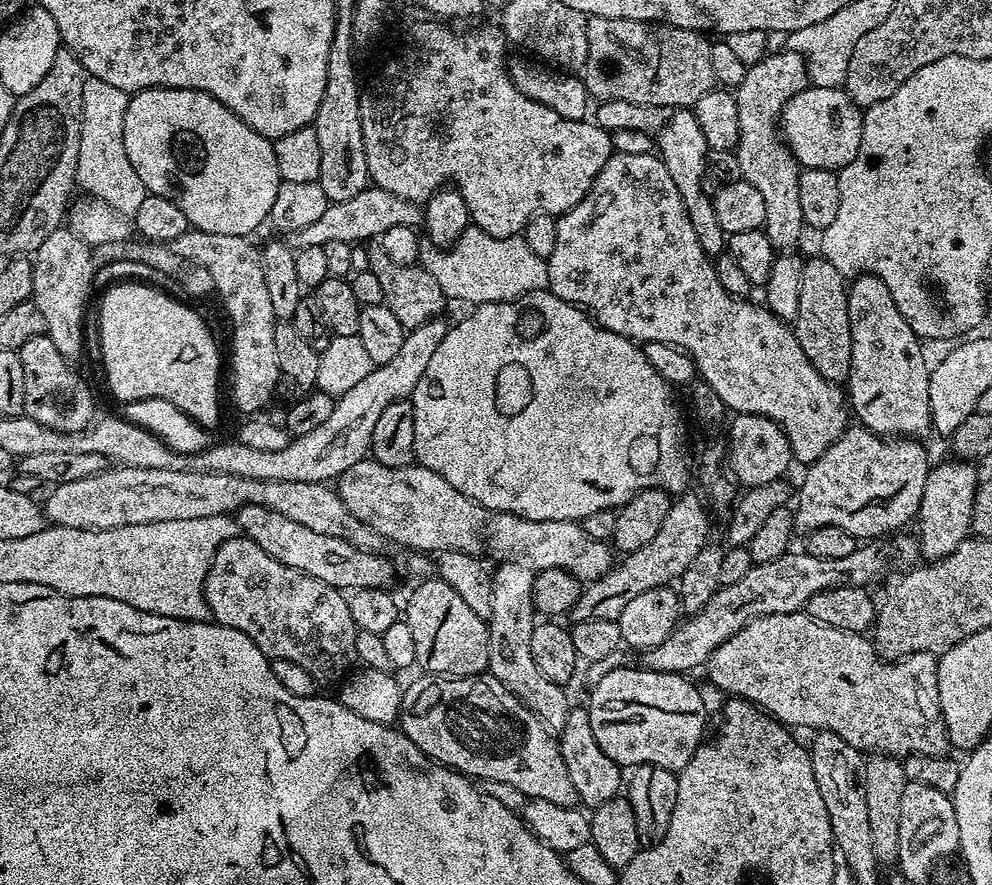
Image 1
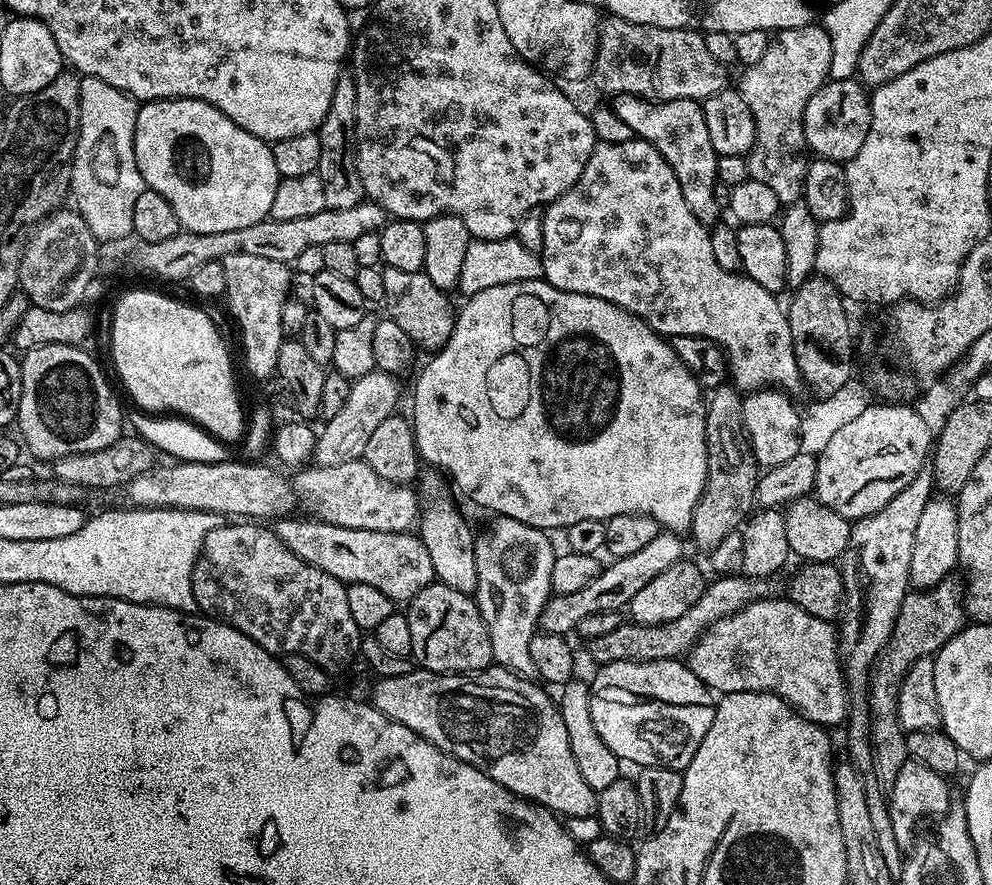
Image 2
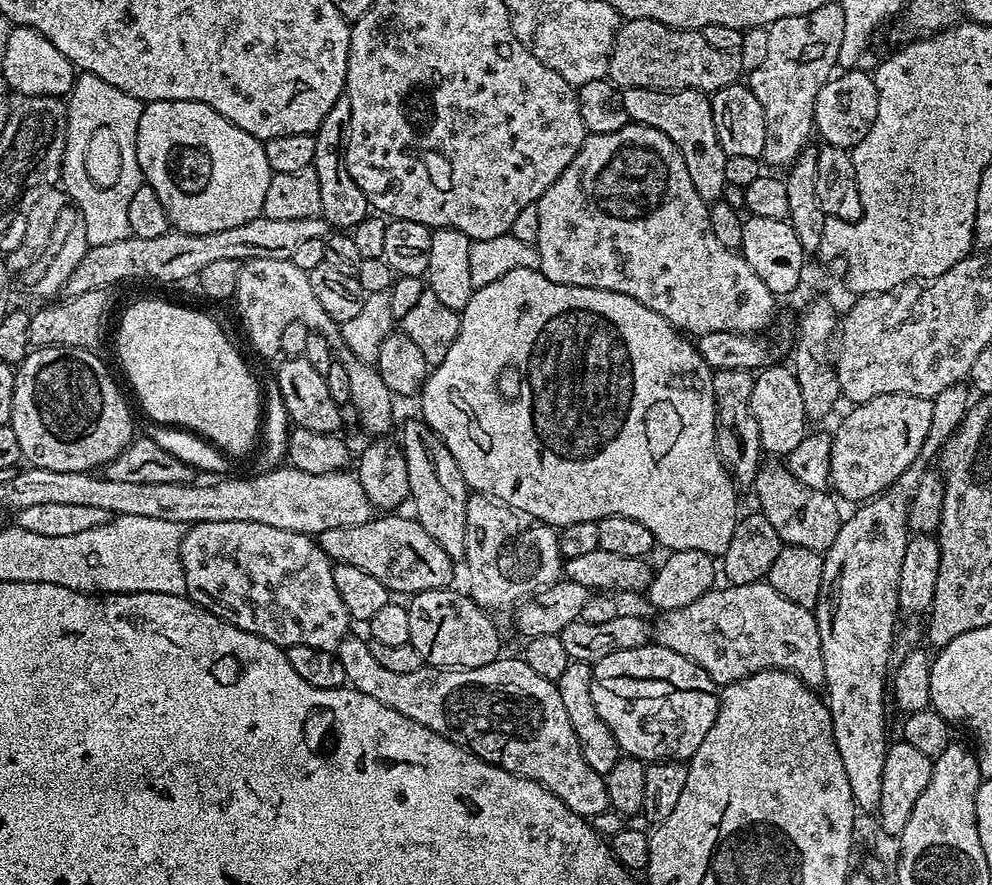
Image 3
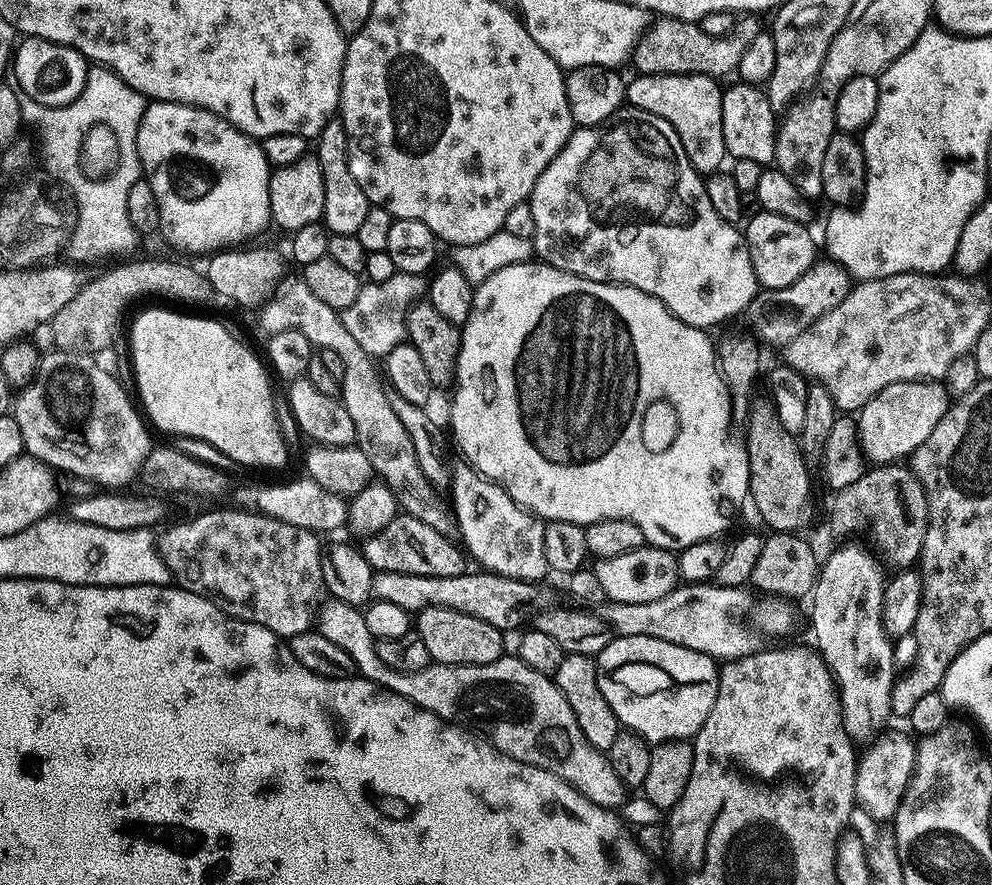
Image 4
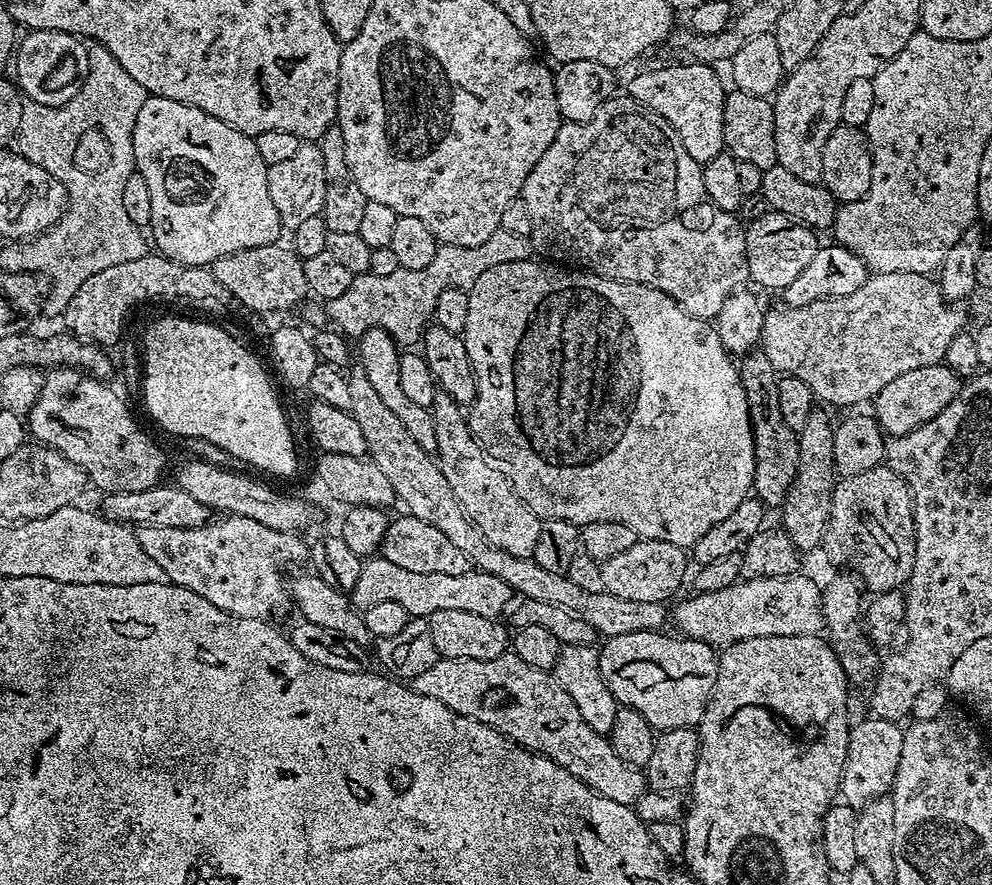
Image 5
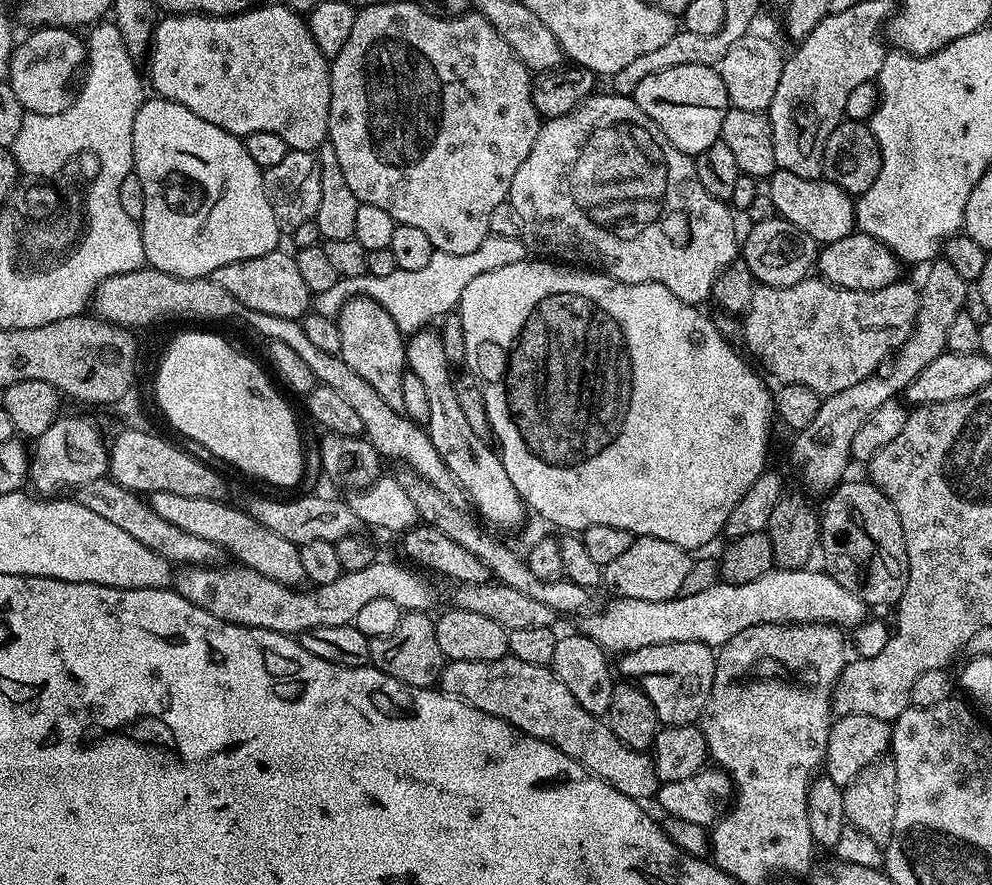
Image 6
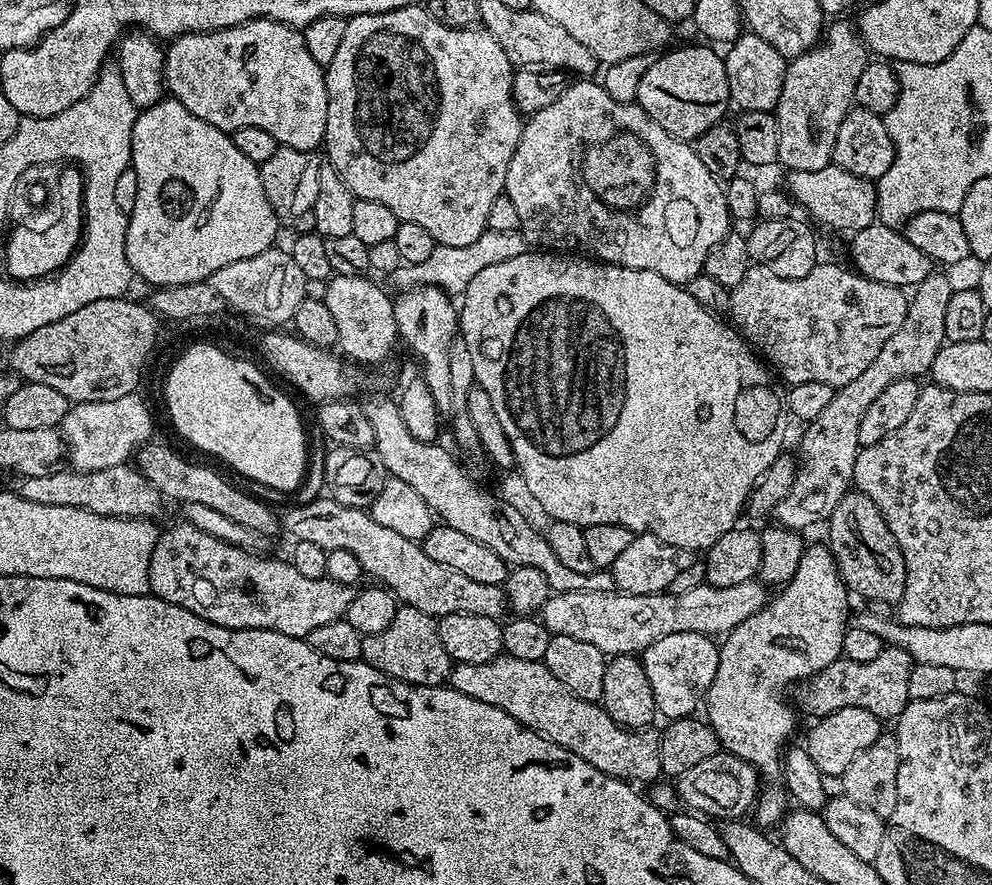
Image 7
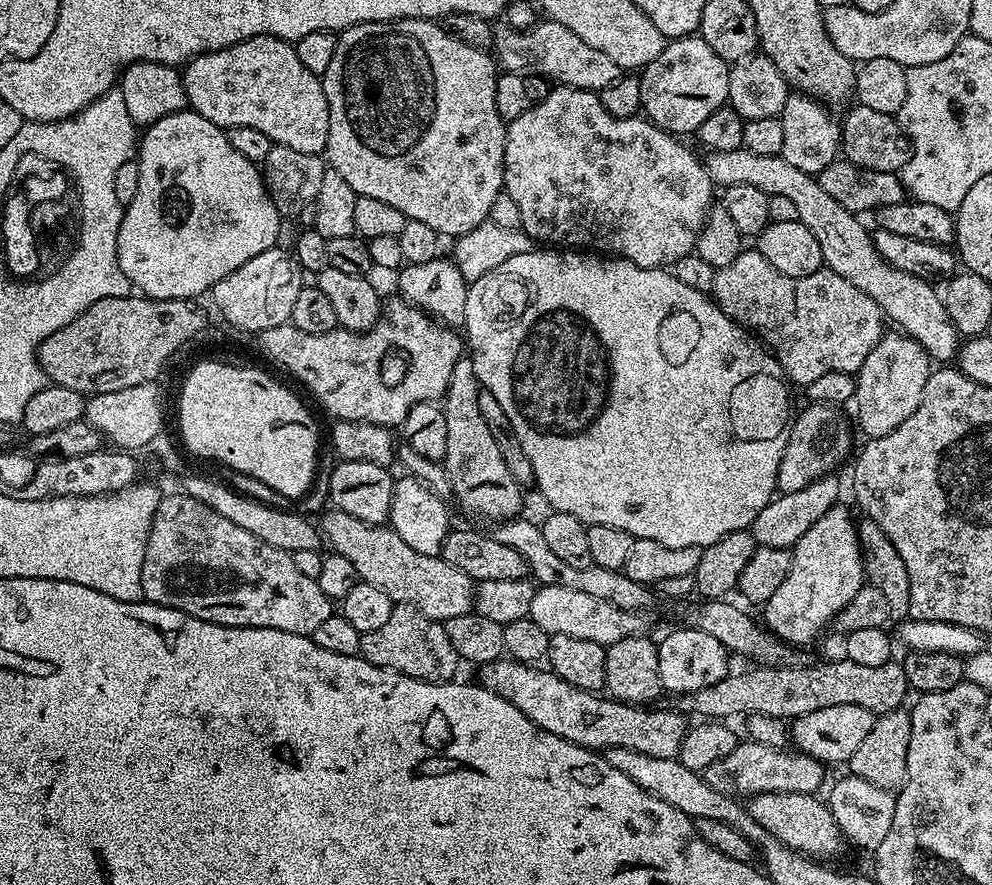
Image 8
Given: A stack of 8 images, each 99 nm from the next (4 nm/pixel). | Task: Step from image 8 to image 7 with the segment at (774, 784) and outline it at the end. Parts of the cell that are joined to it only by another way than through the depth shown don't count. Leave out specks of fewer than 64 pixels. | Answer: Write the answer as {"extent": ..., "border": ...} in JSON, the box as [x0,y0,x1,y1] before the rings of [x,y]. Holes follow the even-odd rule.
{"extent":[674,750,762,821],"border":[[[721,750],[698,762],[698,766],[690,766],[690,770],[683,772],[675,781],[674,787],[691,811],[709,818],[720,816],[719,819],[725,821],[747,817],[755,809],[762,791],[760,783],[762,777],[753,764]]]}

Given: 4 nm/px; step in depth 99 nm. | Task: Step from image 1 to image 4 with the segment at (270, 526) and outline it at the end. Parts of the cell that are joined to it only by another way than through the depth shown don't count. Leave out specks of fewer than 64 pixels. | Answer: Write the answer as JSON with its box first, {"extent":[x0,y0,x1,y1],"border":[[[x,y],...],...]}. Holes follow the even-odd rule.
{"extent":[362,514,466,578],"border":[[[398,514],[390,522],[390,526],[378,530],[363,541],[362,551],[366,562],[370,562],[370,566],[376,572],[397,572],[402,575],[412,574],[434,578],[461,576],[466,570],[465,553],[455,539],[452,541],[450,537],[444,535],[448,534],[418,518]]]}

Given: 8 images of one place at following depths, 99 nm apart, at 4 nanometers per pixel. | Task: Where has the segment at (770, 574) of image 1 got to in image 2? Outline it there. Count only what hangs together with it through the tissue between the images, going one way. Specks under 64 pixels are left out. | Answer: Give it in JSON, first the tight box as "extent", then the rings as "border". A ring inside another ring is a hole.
{"extent":[590,574,770,665],"border":[[[743,574],[721,575],[713,584],[711,581],[705,587],[702,598],[698,598],[698,602],[694,602],[694,606],[690,606],[686,614],[674,618],[674,622],[662,622],[658,626],[622,622],[618,630],[610,630],[610,634],[602,634],[602,638],[594,638],[590,641],[592,656],[596,659],[597,665],[623,660],[650,662],[651,660],[678,660],[687,657],[707,628],[714,622],[742,610],[753,600],[765,599],[769,595],[768,586],[770,586],[768,580],[754,580]]]}

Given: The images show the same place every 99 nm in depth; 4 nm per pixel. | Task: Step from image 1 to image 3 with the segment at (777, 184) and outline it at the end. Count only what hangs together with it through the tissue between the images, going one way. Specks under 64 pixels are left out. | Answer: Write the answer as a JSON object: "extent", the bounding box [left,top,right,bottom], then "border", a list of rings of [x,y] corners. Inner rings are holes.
{"extent":[746,2,846,169],"border":[[[830,2],[826,6],[818,6],[818,10],[810,10],[805,16],[778,18],[767,25],[768,45],[766,59],[762,66],[756,68],[747,77],[746,83],[751,88],[754,98],[762,102],[762,110],[766,114],[766,146],[762,157],[769,169],[787,169],[795,162],[800,153],[809,145],[808,138],[814,134],[816,118],[816,99],[827,80],[831,80],[837,71],[840,59],[838,50],[842,50],[842,34],[846,34],[846,14],[839,2]]]}

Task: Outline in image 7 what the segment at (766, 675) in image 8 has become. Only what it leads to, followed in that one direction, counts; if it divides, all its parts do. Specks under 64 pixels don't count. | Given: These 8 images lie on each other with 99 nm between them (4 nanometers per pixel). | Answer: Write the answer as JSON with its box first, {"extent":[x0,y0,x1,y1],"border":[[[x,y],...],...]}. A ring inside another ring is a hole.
{"extent":[795,646,913,721],"border":[[[885,646],[874,662],[854,662],[843,658],[835,660],[795,689],[795,707],[811,718],[819,718],[846,706],[858,706],[858,710],[870,710],[870,714],[880,717],[881,721],[891,721],[900,716],[908,704],[913,663],[906,650],[891,646]]]}

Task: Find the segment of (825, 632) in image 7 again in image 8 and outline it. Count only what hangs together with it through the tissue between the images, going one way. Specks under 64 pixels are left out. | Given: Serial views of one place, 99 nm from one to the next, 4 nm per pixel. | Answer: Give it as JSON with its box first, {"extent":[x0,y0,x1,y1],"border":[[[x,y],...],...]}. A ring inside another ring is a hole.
{"extent":[762,506,866,646],"border":[[[837,506],[826,510],[802,538],[790,549],[792,561],[790,562],[790,574],[786,574],[786,582],[778,586],[778,594],[773,594],[762,605],[764,612],[763,623],[767,631],[774,636],[779,636],[789,646],[804,646],[800,644],[812,644],[824,632],[824,627],[831,625],[836,616],[858,594],[860,588],[865,587],[866,577],[864,574],[864,556],[860,546],[858,524],[843,506]]]}

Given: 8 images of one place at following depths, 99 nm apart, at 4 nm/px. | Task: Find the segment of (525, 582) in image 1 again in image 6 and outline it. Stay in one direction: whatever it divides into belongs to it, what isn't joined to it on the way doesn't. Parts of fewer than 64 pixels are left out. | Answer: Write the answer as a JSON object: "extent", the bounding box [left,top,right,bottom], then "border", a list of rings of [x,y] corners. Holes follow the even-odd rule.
{"extent":[406,330,526,528],"border":[[[421,330],[413,332],[406,340],[407,371],[418,374],[424,383],[430,401],[430,418],[426,431],[430,442],[434,442],[434,450],[442,458],[446,470],[450,470],[457,489],[468,495],[468,500],[489,520],[500,528],[516,528],[524,520],[526,505],[514,490],[514,482],[506,474],[504,464],[500,461],[500,453],[489,443],[482,441],[470,430],[458,403],[458,394],[454,383],[454,372],[451,372],[450,361],[446,358],[444,341],[439,331]]]}

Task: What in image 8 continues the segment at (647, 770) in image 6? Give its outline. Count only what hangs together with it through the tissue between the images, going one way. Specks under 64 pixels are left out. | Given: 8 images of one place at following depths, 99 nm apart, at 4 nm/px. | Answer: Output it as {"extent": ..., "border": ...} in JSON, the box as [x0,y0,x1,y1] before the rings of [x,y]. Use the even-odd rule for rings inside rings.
{"extent":[478,658,690,760],"border":[[[501,658],[479,665],[478,680],[494,694],[506,698],[506,702],[518,706],[530,722],[550,734],[558,734],[558,738],[566,738],[566,742],[571,744],[593,750],[629,748],[654,758],[675,760],[679,757],[682,738],[690,727],[681,713],[668,706],[656,708],[658,706],[637,706],[613,698],[603,700],[603,695],[575,688],[551,670],[540,670],[531,664]]]}

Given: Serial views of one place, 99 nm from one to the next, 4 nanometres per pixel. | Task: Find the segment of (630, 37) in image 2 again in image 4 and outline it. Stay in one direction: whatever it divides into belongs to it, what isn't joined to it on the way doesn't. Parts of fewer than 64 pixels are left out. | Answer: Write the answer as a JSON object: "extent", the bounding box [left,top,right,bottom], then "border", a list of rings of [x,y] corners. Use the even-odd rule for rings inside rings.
{"extent":[630,14,762,78],"border":[[[744,14],[737,19],[736,25],[728,36],[711,36],[702,30],[699,23],[691,20],[679,20],[673,16],[653,19],[648,28],[637,38],[632,47],[630,64],[642,76],[661,76],[662,74],[700,74],[713,78],[728,76],[739,69],[742,54],[746,46],[758,38],[762,31],[761,17],[756,14]]]}

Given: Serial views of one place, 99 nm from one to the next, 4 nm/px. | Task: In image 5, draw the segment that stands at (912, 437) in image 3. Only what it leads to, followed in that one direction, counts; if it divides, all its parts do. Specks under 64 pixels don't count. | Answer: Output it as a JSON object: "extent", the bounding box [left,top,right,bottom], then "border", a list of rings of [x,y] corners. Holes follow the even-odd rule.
{"extent":[874,362,961,437],"border":[[[943,362],[930,366],[918,366],[918,370],[898,374],[894,382],[887,384],[875,396],[874,415],[889,437],[905,436],[907,432],[913,432],[918,426],[930,422],[930,418],[946,410],[946,406],[950,406],[952,399],[960,393],[961,387],[961,373],[955,372]]]}

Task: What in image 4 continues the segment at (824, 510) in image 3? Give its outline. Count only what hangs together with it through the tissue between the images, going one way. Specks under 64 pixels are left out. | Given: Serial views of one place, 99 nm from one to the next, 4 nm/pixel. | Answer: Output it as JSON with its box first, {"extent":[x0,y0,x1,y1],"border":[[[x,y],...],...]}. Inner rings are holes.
{"extent":[744,396,810,531],"border":[[[764,396],[753,399],[746,427],[748,432],[744,449],[748,454],[748,488],[751,504],[754,504],[771,531],[799,531],[806,522],[808,512],[810,474],[797,437],[781,426],[776,409]]]}

